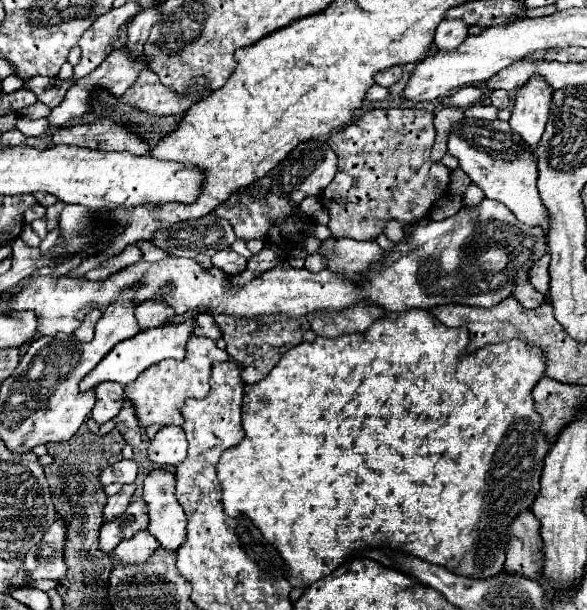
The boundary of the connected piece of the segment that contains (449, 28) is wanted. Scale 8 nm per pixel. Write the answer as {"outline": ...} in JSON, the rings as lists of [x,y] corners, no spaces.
{"outline":[[[443,20],[435,30],[435,46],[439,50],[455,50],[467,38],[467,30],[469,24],[463,24],[461,20]]]}

